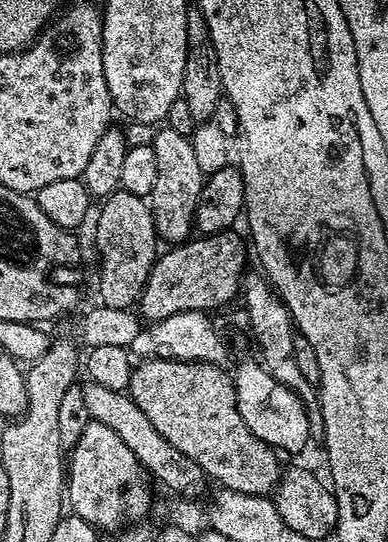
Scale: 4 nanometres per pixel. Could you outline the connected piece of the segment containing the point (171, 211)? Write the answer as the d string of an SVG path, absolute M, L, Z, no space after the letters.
M163 125L156 130L151 148L153 153L157 153L157 182L153 184L153 193L149 196L155 234L160 240L168 239L168 244L178 245L192 234L197 201L201 197L205 176L201 165L197 165L190 138L173 133L171 127Z

